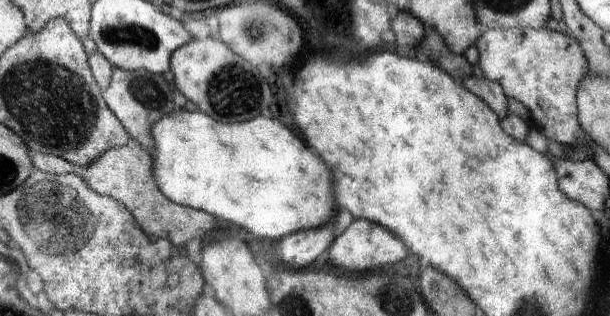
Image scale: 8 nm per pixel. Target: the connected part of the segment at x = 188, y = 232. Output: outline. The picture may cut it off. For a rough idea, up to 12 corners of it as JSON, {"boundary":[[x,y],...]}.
{"boundary":[[145,148],[108,149],[78,175],[147,235],[185,247],[214,215],[165,197]]}

